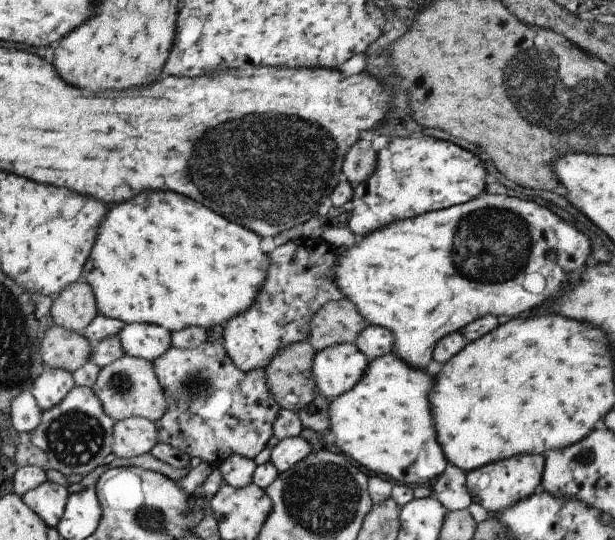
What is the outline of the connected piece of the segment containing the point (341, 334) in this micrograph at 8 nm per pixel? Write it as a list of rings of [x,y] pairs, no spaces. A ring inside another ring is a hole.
[[[330,300],[313,315],[305,341],[319,352],[336,344],[354,343],[365,327],[365,321],[348,300]]]

